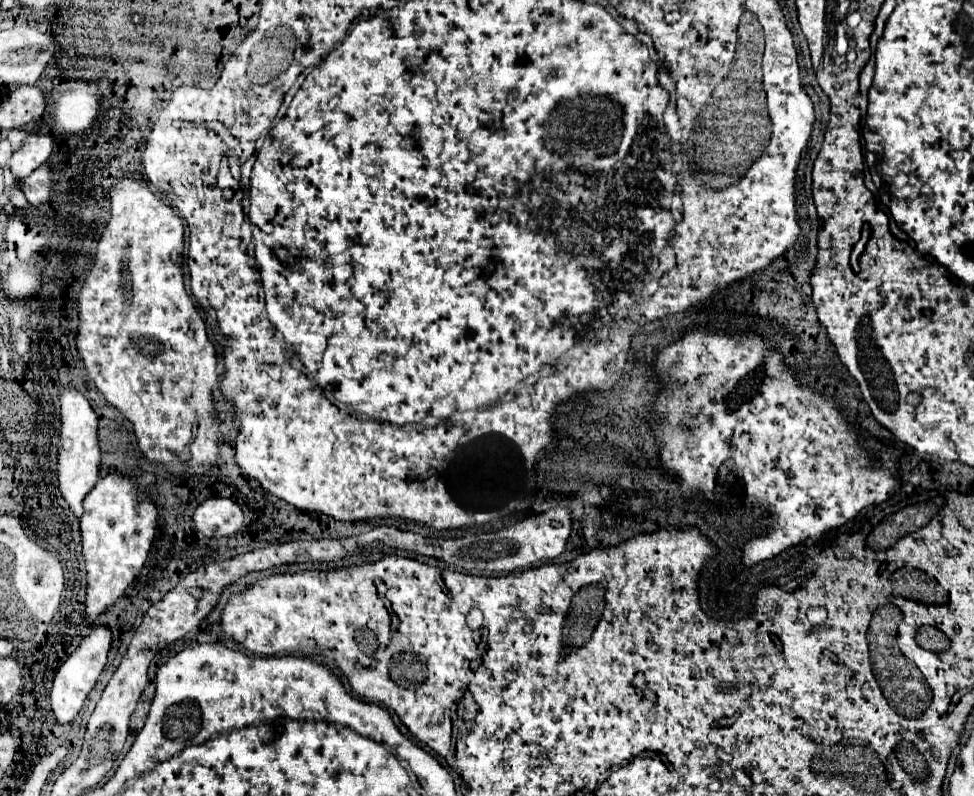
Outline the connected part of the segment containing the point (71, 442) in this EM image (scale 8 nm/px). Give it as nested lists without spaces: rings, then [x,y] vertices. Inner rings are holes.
[[[67,388],[61,394],[61,444],[57,450],[57,488],[63,500],[69,504],[73,514],[81,518],[83,498],[95,488],[99,478],[101,452],[97,442],[97,414],[93,412],[89,400],[75,388]]]

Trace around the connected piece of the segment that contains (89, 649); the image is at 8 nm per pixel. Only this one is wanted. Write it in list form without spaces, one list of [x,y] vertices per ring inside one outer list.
[[[93,626],[93,632],[87,638],[81,640],[79,648],[57,670],[57,674],[53,678],[53,688],[51,688],[51,710],[53,710],[55,720],[59,724],[69,724],[79,714],[87,694],[91,692],[91,688],[95,686],[99,674],[105,668],[109,648],[111,648],[111,630],[105,628],[105,626]]]

